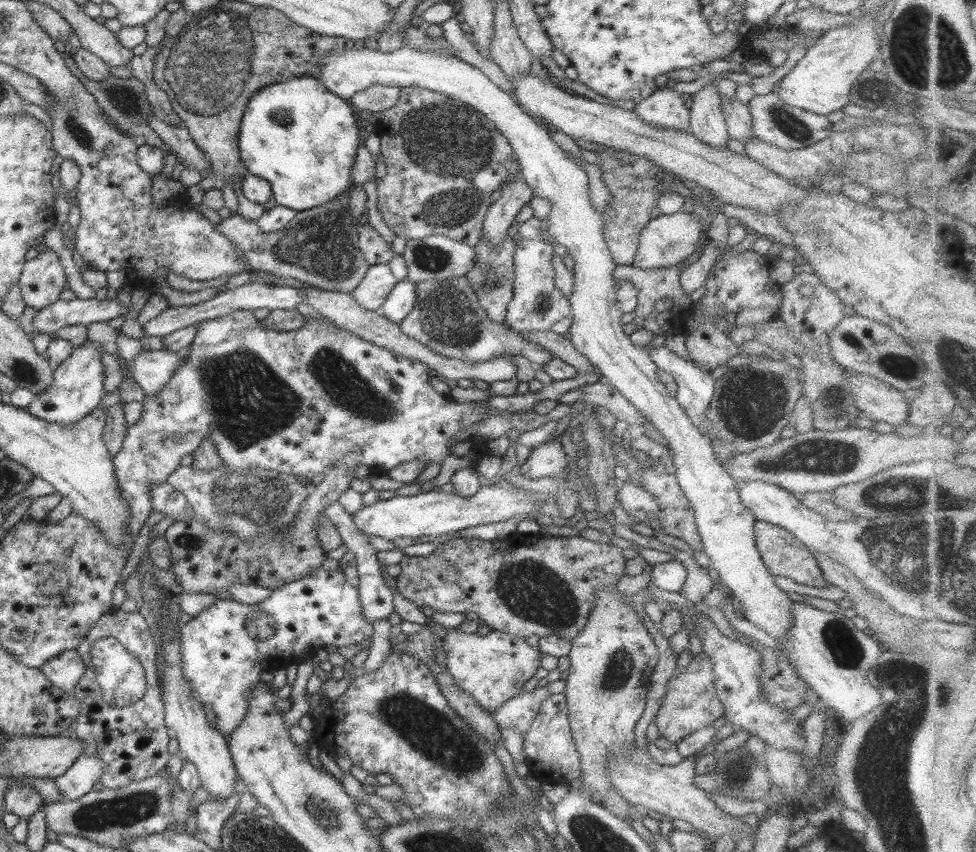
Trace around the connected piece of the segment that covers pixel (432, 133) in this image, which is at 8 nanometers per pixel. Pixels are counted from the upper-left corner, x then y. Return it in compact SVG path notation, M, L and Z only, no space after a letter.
M405 87L399 88L397 102L381 111L375 133L381 140L379 148L386 168L386 174L376 180L376 209L394 236L416 240L443 235L475 246L490 197L509 174L520 172L518 160L501 131L482 112L457 99L425 88Z

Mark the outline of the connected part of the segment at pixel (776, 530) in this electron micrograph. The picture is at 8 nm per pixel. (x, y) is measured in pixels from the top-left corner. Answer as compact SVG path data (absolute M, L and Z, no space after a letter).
M755 521L753 524L753 533L756 550L769 574L782 576L783 578L792 580L795 584L804 584L805 586L815 586L817 588L828 586L827 581L825 581L821 574L821 569L818 567L819 563L792 534L779 526L769 524L765 521Z

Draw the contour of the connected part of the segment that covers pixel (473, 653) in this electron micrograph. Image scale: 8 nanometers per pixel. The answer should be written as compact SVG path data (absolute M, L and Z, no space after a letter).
M459 628L447 630L442 639L442 649L446 659L446 672L453 678L455 685L472 696L488 712L494 712L503 702L522 692L525 682L539 668L539 658L542 655L538 649L527 645L524 638L490 629L476 633L463 633Z

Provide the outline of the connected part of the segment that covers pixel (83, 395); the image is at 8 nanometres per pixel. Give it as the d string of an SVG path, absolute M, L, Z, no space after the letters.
M87 340L74 347L71 355L53 369L51 384L43 390L43 393L33 396L26 410L39 420L60 426L72 425L73 422L78 422L86 414L91 413L91 410L95 409L107 394L101 385L105 377L104 366L99 361L99 352L101 352L99 347L96 343Z

